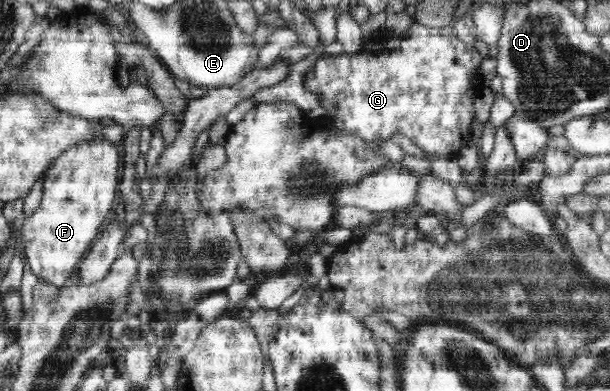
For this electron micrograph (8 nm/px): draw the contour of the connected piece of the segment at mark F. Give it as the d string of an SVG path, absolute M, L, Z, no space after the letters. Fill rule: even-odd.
M107 139L85 140L75 148L67 148L54 160L44 176L41 203L31 216L26 217L22 229L24 252L33 274L40 280L61 285L69 280L72 273L77 273L78 264L102 233L101 227L115 202L119 186L119 152Z

